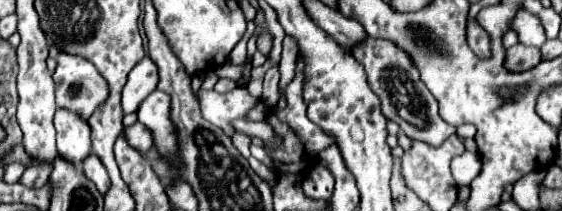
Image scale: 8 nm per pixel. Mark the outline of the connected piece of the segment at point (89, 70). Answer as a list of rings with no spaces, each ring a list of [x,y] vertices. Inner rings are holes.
[[[58,55],[58,67],[54,73],[56,81],[56,107],[80,111],[84,121],[98,109],[98,105],[108,99],[106,79],[98,73],[98,69],[74,55]]]

